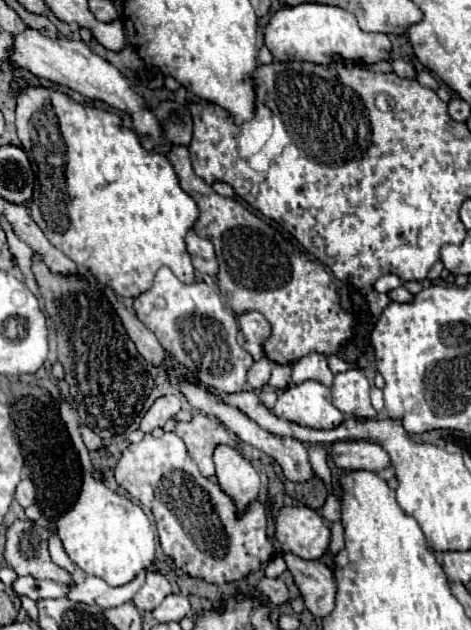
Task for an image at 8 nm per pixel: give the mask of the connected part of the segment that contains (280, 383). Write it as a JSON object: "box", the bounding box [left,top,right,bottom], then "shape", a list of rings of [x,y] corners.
{"box":[268,365,292,389],"shape":[[[276,365],[272,369],[272,377],[270,377],[268,385],[274,387],[274,389],[282,389],[290,381],[290,375],[292,375],[292,367],[290,365]]]}

